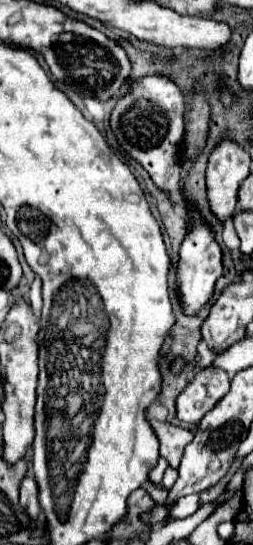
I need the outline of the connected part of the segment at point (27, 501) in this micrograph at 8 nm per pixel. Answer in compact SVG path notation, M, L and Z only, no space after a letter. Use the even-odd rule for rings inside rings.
M24 477L20 483L20 505L26 509L26 513L32 521L36 521L40 517L38 485L36 485L34 477Z

